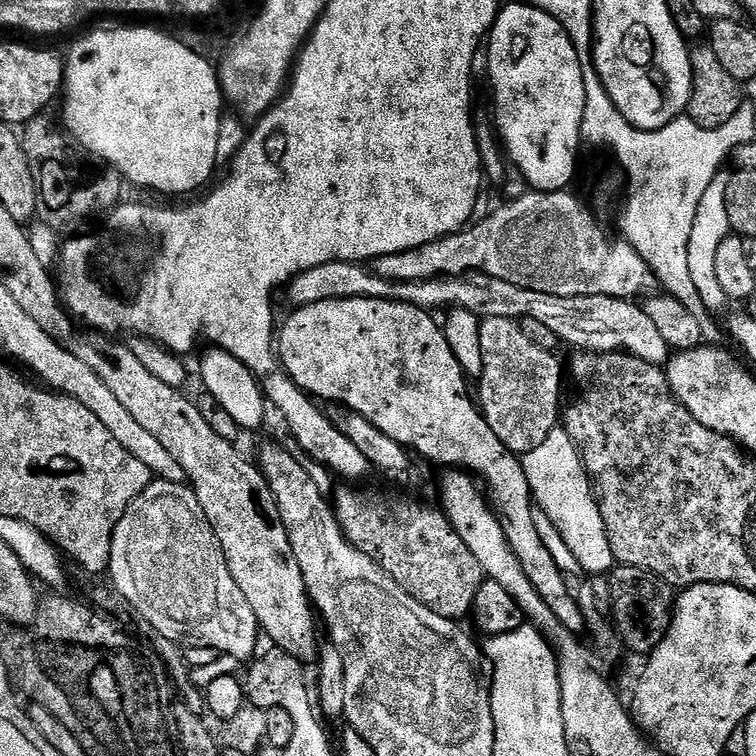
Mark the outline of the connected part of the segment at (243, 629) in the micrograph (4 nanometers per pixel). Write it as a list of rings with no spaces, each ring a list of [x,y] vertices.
[[[153,479],[152,485],[141,496],[134,498],[134,502],[128,507],[126,514],[120,519],[112,535],[107,575],[112,576],[110,584],[119,599],[127,607],[129,604],[152,627],[150,629],[153,633],[188,648],[211,648],[214,653],[231,657],[237,662],[251,661],[257,655],[258,625],[254,610],[250,610],[250,602],[246,602],[246,594],[242,594],[242,590],[238,590],[238,582],[234,582],[234,574],[230,574],[230,566],[226,562],[226,554],[218,542],[218,534],[214,534],[214,530],[202,510],[202,502],[198,502],[195,490],[187,483],[175,484],[174,482]]]

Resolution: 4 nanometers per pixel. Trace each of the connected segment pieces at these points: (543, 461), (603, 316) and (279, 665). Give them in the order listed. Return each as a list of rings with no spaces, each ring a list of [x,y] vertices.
[[[558,426],[549,434],[546,442],[542,442],[542,446],[534,446],[534,450],[523,453],[522,463],[535,507],[550,518],[583,571],[588,574],[611,573],[614,557],[610,538],[606,534],[596,496],[592,493],[592,481],[588,479],[580,452],[574,446],[570,434]]]
[[[350,260],[338,262],[326,262],[322,266],[314,266],[314,270],[306,270],[298,274],[287,285],[288,300],[293,309],[314,306],[314,302],[330,302],[331,300],[345,300],[346,298],[374,298],[375,300],[393,300],[409,304],[415,308],[432,314],[435,308],[451,310],[453,308],[465,308],[470,314],[483,319],[510,318],[519,322],[522,318],[534,318],[534,322],[543,322],[549,330],[554,330],[558,338],[565,345],[573,344],[576,350],[585,352],[626,352],[634,358],[642,358],[642,362],[651,364],[667,365],[670,359],[668,343],[658,334],[654,321],[644,313],[643,307],[632,300],[619,300],[609,296],[575,296],[574,298],[562,298],[554,294],[538,294],[538,290],[526,290],[522,286],[510,286],[510,282],[502,282],[502,278],[490,278],[479,274],[469,274],[465,277],[450,276],[439,280],[423,280],[422,282],[393,282],[381,276],[375,271],[368,272],[363,263]]]
[[[273,646],[268,652],[261,653],[249,667],[251,668],[242,682],[247,701],[257,710],[266,710],[271,706],[282,707],[294,722],[294,735],[289,746],[282,752],[330,752],[334,746],[318,720],[313,697],[311,700],[304,682],[303,663]]]

